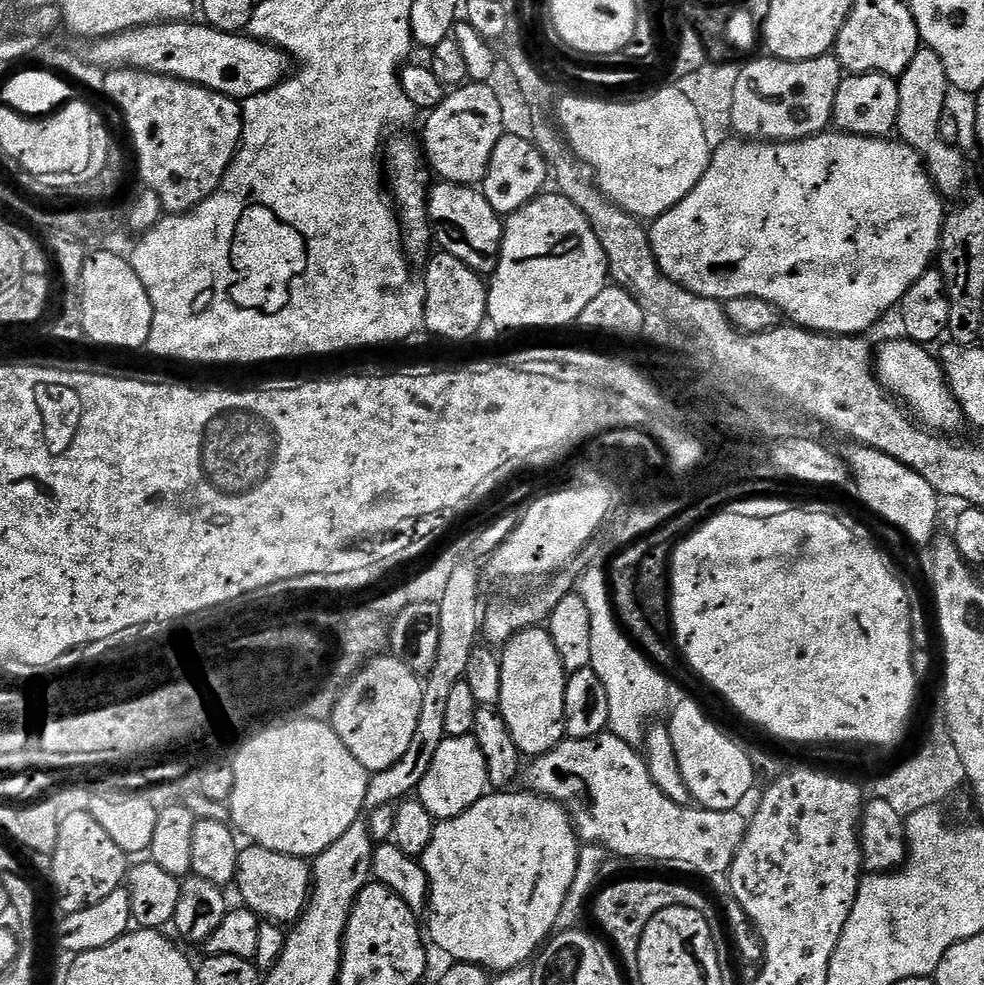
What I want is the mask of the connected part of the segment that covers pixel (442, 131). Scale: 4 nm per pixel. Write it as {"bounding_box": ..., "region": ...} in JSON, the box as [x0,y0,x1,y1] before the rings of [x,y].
{"bounding_box":[422,82,506,186],"region":[[[471,82],[459,85],[427,116],[422,150],[431,171],[445,183],[469,186],[483,183],[494,146],[506,134],[500,105],[492,88],[488,84]]]}

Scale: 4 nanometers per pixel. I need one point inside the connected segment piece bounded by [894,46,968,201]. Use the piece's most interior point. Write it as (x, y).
(923, 88)

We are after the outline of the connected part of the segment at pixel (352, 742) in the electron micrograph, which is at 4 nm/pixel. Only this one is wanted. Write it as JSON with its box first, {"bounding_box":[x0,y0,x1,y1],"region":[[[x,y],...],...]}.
{"bounding_box":[330,655,424,774],"region":[[[388,655],[372,657],[356,677],[344,687],[344,691],[336,697],[334,714],[330,721],[338,738],[342,738],[346,750],[350,750],[354,758],[358,758],[358,762],[369,774],[390,770],[390,766],[394,766],[394,762],[398,762],[398,758],[406,754],[410,741],[414,739],[414,730],[418,727],[418,710],[422,710],[424,686],[421,677],[412,672],[410,666],[404,663],[399,655]]]}

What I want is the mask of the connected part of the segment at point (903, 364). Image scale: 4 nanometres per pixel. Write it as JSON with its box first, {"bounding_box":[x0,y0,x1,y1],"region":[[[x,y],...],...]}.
{"bounding_box":[874,338,966,434],"region":[[[907,338],[900,340],[888,340],[881,348],[877,347],[874,352],[874,371],[876,379],[885,392],[891,394],[897,401],[906,405],[917,424],[937,433],[956,434],[960,427],[965,427],[966,421],[959,402],[952,396],[952,392],[945,380],[944,369],[935,355],[932,356],[923,344],[914,344]]]}

